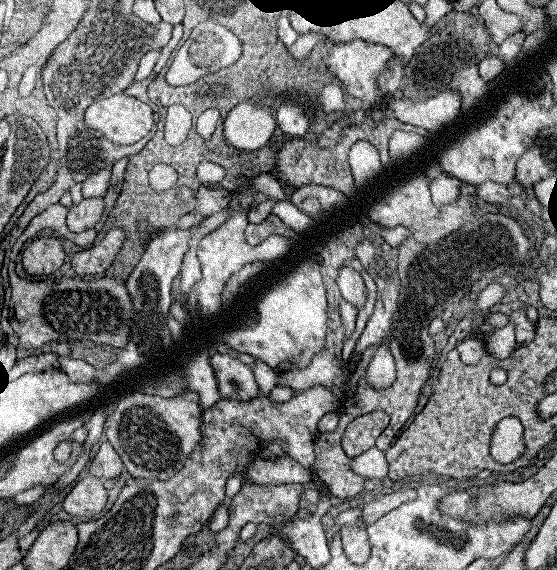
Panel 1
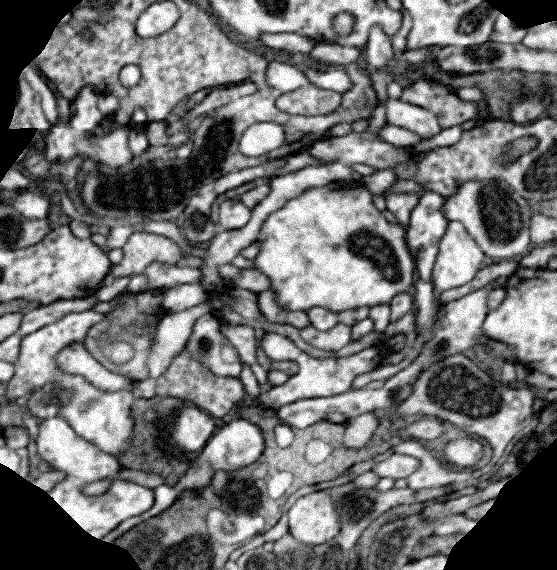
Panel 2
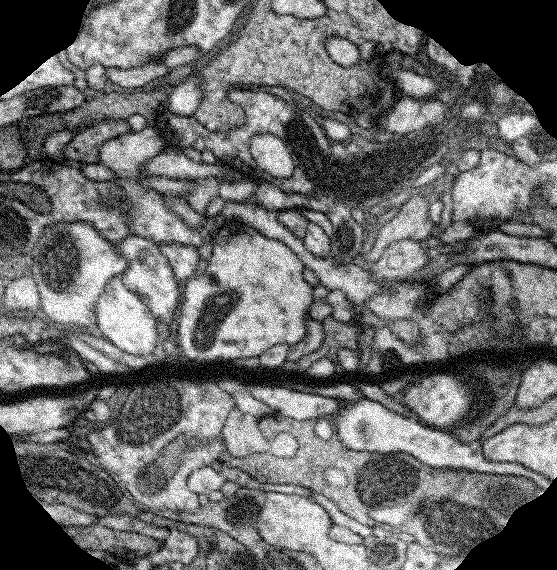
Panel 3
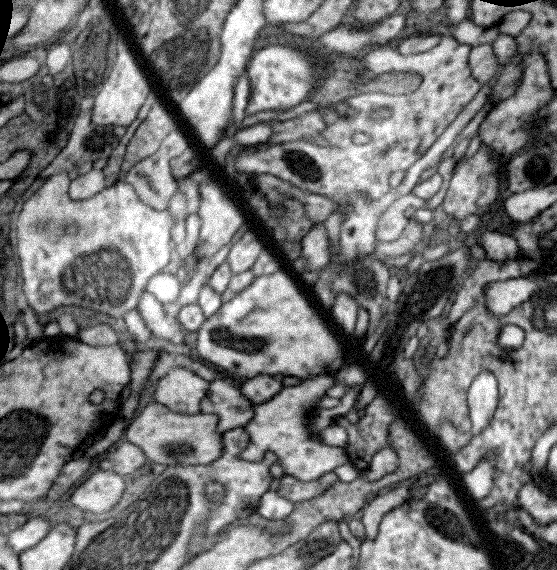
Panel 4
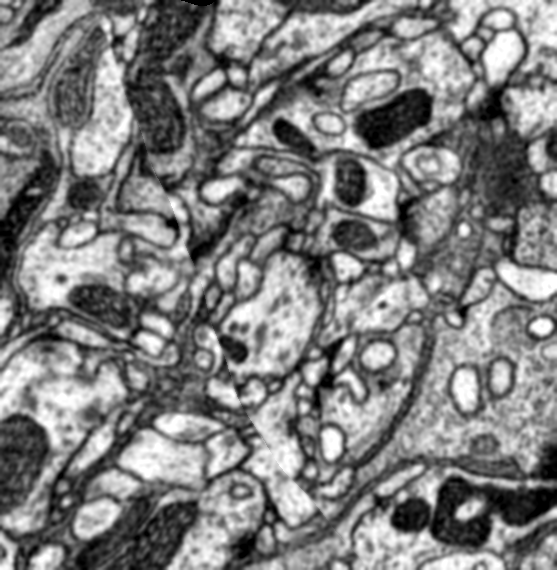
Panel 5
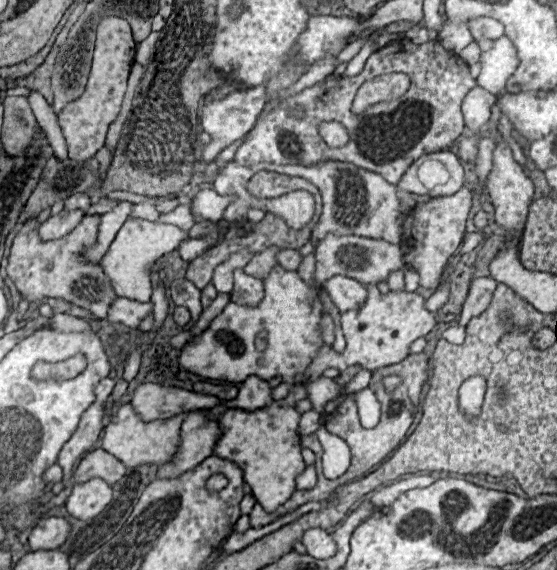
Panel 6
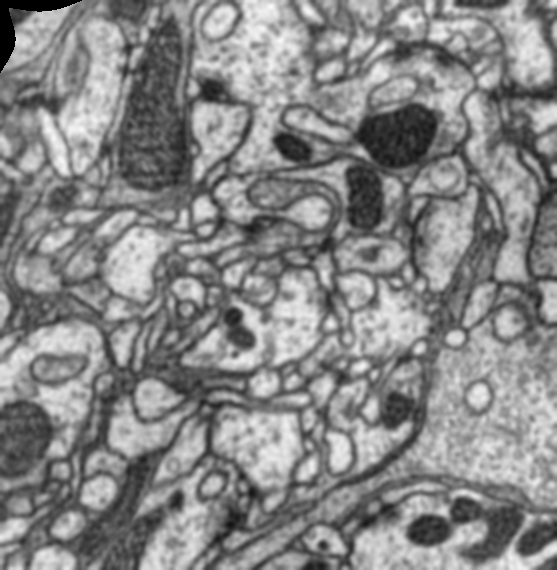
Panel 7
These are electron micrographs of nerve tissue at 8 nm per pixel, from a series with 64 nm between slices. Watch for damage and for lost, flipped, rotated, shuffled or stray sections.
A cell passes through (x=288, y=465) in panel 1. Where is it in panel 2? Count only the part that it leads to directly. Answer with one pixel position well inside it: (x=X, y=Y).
(x=423, y=122)

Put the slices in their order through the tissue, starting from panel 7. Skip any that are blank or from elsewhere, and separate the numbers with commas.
7, 6, 5, 4, 3, 2, 1

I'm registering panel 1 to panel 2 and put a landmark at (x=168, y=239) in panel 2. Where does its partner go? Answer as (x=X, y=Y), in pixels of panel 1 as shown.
(x=388, y=223)

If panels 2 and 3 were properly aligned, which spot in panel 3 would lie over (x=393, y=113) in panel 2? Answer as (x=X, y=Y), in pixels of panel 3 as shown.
(x=148, y=142)

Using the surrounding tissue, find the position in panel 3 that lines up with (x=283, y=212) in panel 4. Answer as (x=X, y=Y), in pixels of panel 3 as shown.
(x=347, y=354)

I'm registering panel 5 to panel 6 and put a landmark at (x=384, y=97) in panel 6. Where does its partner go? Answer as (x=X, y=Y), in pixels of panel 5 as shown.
(x=374, y=90)

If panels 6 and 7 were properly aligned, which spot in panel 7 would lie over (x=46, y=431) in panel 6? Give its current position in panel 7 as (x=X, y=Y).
(x=53, y=425)

